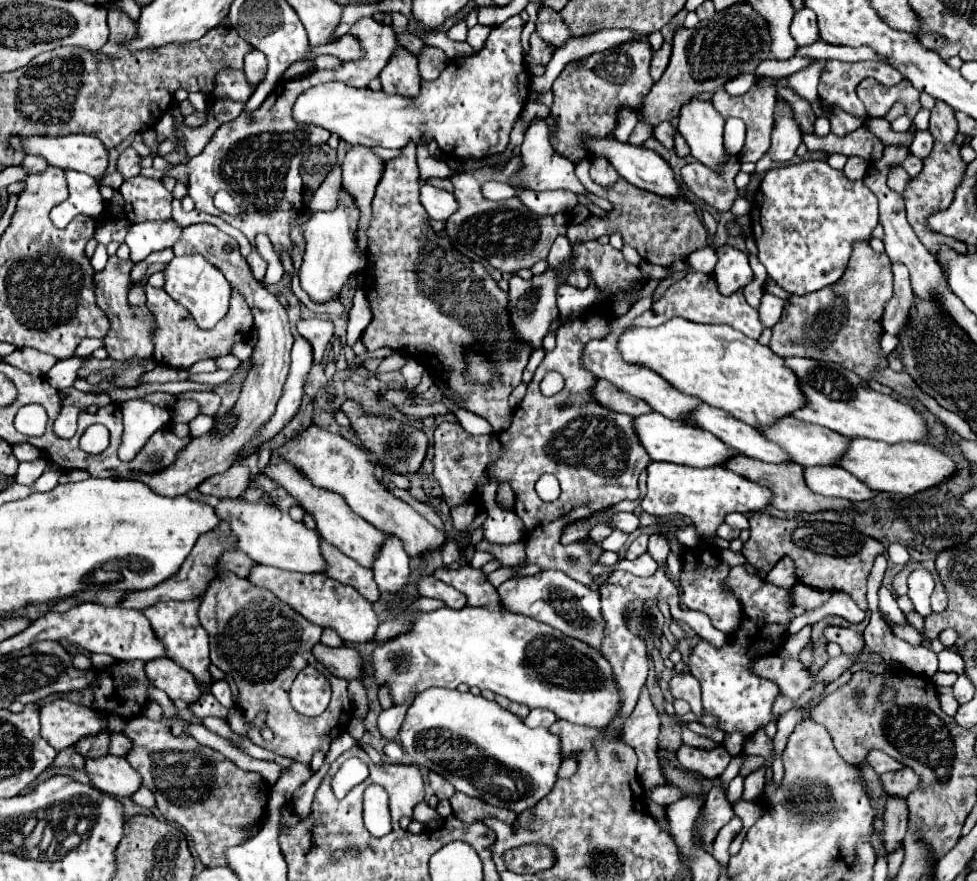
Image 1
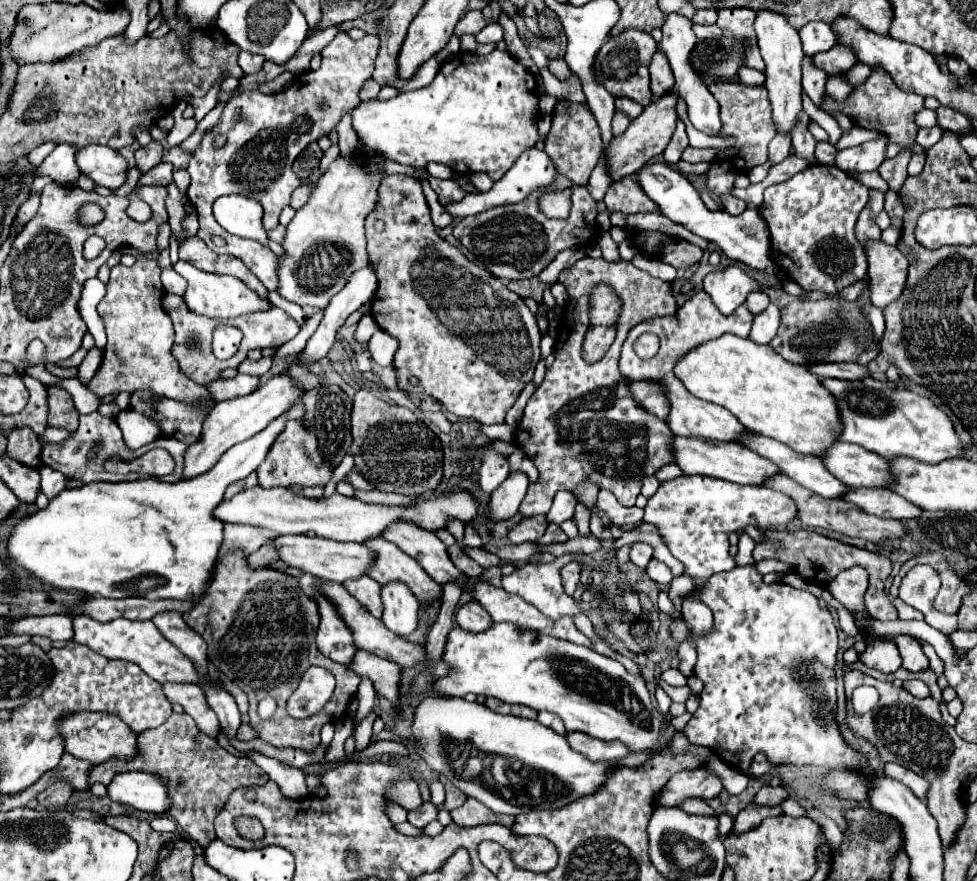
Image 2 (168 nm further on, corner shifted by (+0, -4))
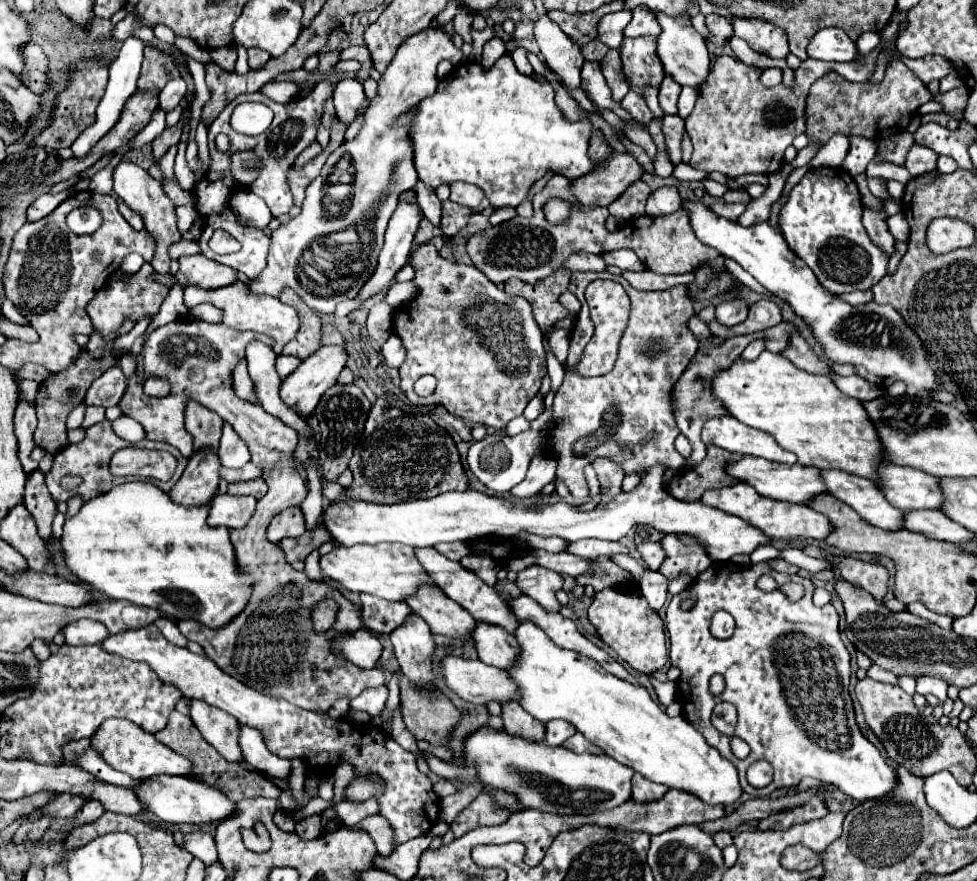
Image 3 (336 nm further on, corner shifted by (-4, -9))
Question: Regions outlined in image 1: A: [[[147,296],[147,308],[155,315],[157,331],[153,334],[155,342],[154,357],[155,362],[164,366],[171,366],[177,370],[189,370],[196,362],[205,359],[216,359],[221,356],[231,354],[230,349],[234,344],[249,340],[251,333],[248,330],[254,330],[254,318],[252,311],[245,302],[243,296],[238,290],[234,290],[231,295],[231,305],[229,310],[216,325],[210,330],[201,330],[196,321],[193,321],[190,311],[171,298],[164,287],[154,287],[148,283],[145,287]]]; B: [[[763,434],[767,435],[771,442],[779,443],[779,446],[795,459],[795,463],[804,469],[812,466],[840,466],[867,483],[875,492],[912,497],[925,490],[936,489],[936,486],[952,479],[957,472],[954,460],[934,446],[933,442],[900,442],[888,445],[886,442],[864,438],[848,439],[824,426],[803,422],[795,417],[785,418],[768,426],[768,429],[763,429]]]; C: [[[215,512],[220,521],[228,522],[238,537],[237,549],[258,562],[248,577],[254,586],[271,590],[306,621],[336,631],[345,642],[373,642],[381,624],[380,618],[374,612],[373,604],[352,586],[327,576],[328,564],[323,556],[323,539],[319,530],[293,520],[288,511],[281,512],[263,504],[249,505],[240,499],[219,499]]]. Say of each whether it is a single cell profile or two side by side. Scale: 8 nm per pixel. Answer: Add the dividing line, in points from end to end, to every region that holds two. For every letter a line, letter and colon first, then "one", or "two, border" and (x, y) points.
A: one
B: two, border (849, 439), (847, 450), (839, 461), (839, 465)
C: two, border (258, 565), (271, 565), (293, 571), (326, 573)

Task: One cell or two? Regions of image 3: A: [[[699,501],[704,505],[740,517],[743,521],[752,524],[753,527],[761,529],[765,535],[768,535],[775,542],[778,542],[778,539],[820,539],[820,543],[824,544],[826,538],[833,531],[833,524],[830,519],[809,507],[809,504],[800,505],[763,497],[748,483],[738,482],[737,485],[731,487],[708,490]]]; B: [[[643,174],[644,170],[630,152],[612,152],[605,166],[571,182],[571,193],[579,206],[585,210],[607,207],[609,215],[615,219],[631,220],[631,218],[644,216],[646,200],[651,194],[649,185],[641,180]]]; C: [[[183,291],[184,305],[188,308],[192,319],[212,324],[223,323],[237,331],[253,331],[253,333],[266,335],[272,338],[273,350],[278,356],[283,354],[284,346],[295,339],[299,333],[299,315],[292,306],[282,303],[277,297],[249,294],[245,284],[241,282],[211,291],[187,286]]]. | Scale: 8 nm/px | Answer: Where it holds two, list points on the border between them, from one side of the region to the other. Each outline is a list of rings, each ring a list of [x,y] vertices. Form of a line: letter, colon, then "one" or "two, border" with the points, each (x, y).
A: one
B: two, border (640, 179), (634, 180), (607, 207)
C: two, border (189, 310), (196, 304), (210, 302), (220, 310), (223, 322)

